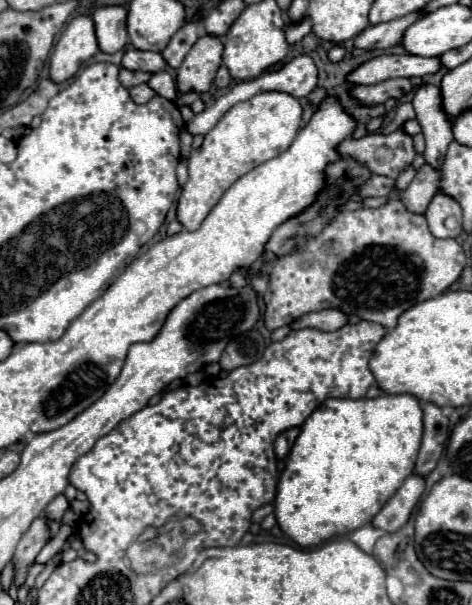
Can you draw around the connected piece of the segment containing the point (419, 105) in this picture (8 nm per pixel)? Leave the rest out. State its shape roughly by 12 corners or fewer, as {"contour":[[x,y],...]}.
{"contour":[[421,86],[413,98],[427,144],[423,156],[439,168],[453,140],[441,90]]}

